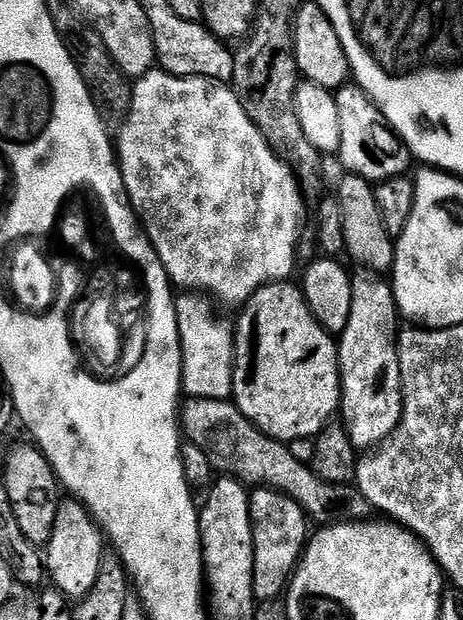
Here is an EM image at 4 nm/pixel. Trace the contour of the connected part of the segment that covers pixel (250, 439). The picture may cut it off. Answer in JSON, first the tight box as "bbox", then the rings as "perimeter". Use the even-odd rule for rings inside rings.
{"bbox":[181,398,333,521],"perimeter":[[[188,398],[186,402],[181,407],[182,430],[217,470],[243,483],[279,491],[299,503],[312,520],[318,521],[325,515],[325,503],[333,497],[333,486],[322,478],[318,470],[311,468],[310,471],[291,452],[294,450],[288,444],[269,438],[239,412],[234,402],[226,398]]]}

